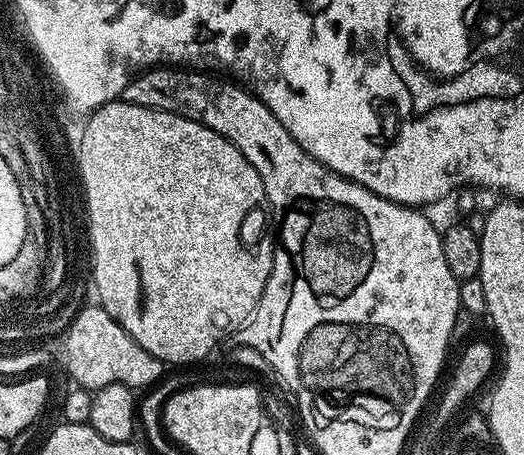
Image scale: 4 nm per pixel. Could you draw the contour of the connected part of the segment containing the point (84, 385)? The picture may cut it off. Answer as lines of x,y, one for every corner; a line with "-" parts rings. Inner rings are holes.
96,303
85,304
77,313
72,334
68,337
68,353
70,369
66,372
67,376
73,377
79,388
89,391
110,387
110,383
122,383
134,391
141,391
166,372
164,362
150,355
150,351
138,347
127,331

